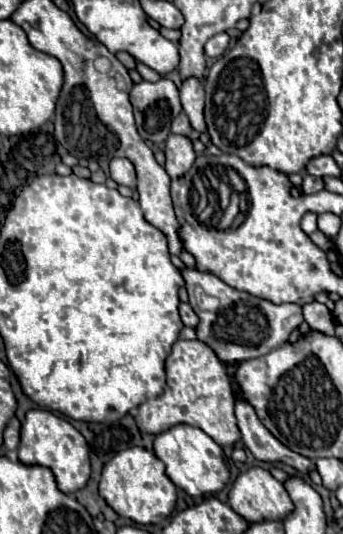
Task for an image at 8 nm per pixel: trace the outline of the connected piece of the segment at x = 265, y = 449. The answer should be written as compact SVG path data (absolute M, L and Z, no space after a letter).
M244 400L236 402L236 418L238 418L238 428L242 432L242 442L254 454L256 460L282 462L286 466L292 466L292 468L304 472L304 474L314 468L312 460L292 452L282 442L278 442L268 432L268 428L264 428L264 424L258 420L254 408L248 402L244 402Z

